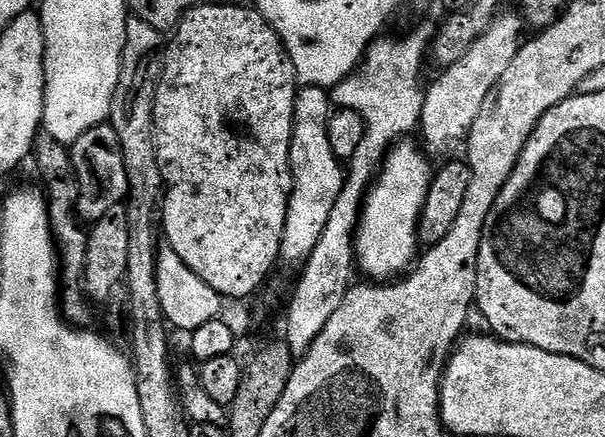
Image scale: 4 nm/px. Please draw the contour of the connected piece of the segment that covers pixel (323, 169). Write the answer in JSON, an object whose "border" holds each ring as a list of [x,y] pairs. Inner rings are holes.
{"border":[[[301,86],[296,93],[296,108],[292,122],[292,195],[288,199],[288,212],[284,236],[280,246],[280,259],[283,262],[307,263],[310,253],[314,253],[314,245],[318,245],[318,237],[322,237],[322,229],[326,229],[326,221],[334,210],[334,201],[338,201],[338,193],[342,193],[345,168],[338,157],[334,157],[334,149],[330,147],[328,136],[328,119],[333,113],[329,92],[322,87]]]}

